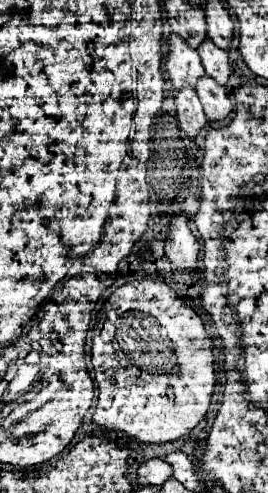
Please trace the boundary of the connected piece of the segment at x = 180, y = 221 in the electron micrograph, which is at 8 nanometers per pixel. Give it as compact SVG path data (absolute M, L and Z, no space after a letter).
M170 216L168 238L166 238L166 258L172 262L174 270L200 274L200 244L186 224L186 216Z

